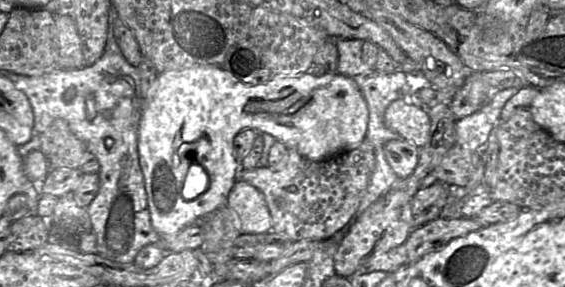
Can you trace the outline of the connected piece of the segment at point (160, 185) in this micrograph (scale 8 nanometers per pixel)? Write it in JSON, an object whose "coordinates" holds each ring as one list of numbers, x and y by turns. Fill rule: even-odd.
{"coordinates":[[203,65,182,70,162,72,156,79,152,97,144,102,138,128,138,153,144,176,151,224,161,236,163,244,168,236,200,222,211,213,227,205,228,196,238,181,239,163,234,154,234,137,243,129,268,133,289,149,313,161,325,160,356,149,366,138,369,109,357,83,340,73,326,72,315,76,309,72,297,75,273,75,265,84,245,84,223,67],[198,163,209,176,207,190,193,200,182,196,189,167]]}

